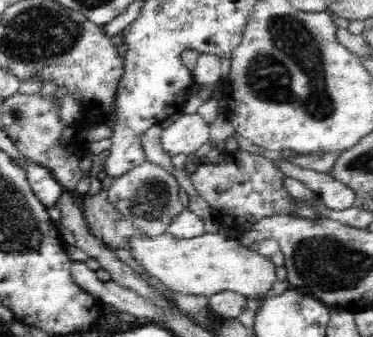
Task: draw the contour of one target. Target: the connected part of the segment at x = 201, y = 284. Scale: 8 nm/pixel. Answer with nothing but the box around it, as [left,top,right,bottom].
[131,233,277,302]

